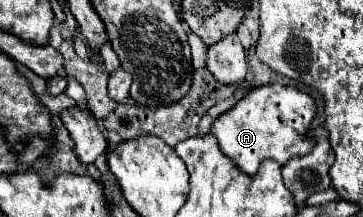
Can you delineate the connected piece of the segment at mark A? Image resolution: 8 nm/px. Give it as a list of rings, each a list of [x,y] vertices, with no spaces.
[[[267,84],[249,90],[231,110],[221,114],[211,126],[211,134],[217,136],[221,152],[231,158],[239,170],[253,176],[263,160],[289,162],[293,156],[305,156],[313,148],[307,140],[307,128],[315,116],[315,102],[309,94],[281,84]]]

